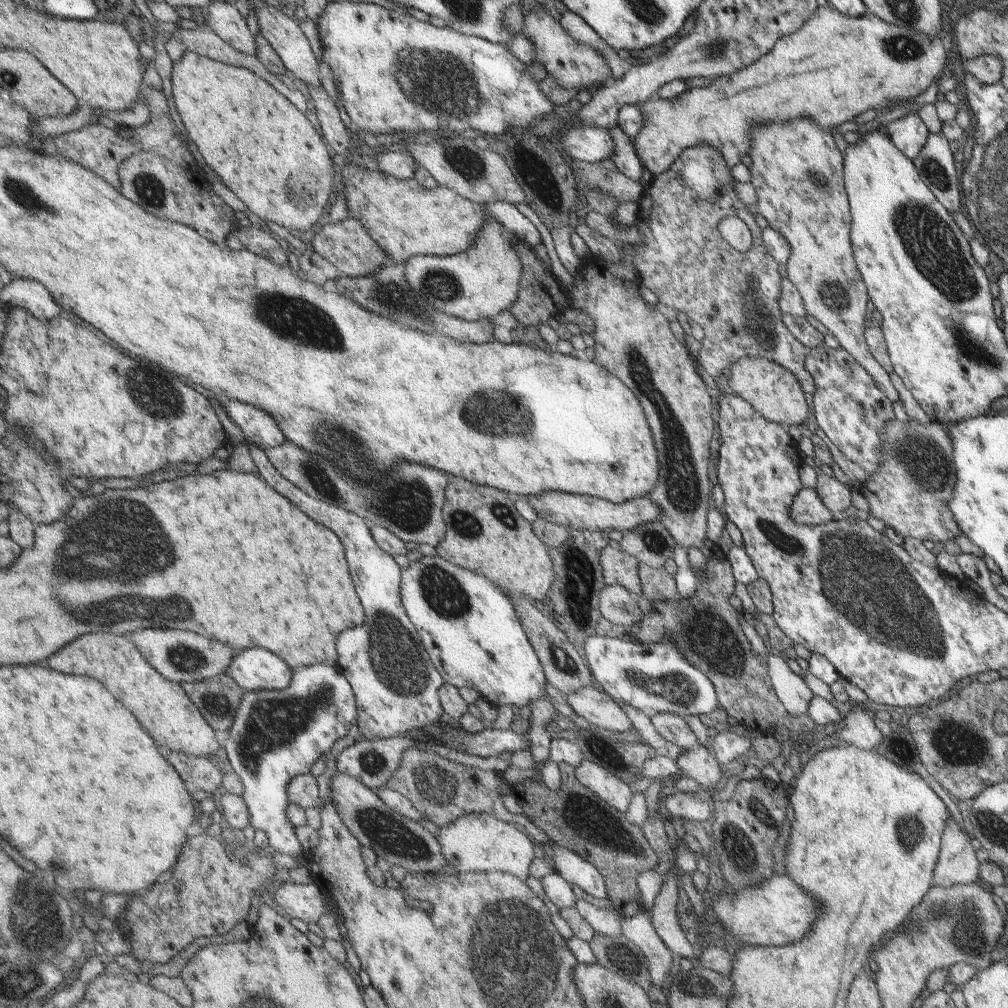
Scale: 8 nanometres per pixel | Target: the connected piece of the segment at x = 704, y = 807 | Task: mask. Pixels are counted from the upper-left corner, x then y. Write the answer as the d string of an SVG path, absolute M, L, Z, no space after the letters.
M673 791L669 796L662 798L660 804L670 816L675 818L685 818L697 820L697 822L708 823L713 806L706 803L693 794Z

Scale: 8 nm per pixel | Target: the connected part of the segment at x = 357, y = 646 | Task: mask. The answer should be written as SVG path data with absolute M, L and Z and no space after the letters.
M249 443L247 446L257 469L261 470L273 488L279 488L283 496L295 500L295 504L299 504L307 516L315 516L319 524L327 524L327 528L335 528L335 532L343 536L347 560L351 564L351 576L355 576L359 600L363 600L363 608L367 608L367 620L363 620L359 628L347 630L343 636L339 636L340 658L337 668L354 688L361 737L367 740L401 737L407 730L439 723L443 710L437 700L437 690L441 687L442 676L433 668L433 662L429 662L417 630L399 602L399 566L377 546L370 536L368 525L356 513L307 496L303 490L281 476L265 449Z

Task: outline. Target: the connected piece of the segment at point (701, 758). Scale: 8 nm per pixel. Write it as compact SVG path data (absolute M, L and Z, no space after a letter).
M698 745L683 752L677 757L676 764L681 777L689 775L698 784L716 787L720 773L715 758L709 754L707 747Z

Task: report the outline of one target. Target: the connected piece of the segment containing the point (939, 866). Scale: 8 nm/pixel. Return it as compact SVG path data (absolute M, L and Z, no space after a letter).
M953 819L950 826L942 836L938 863L934 867L934 887L949 888L959 883L973 884L980 879L977 870L981 854L971 847L972 837L960 830Z

